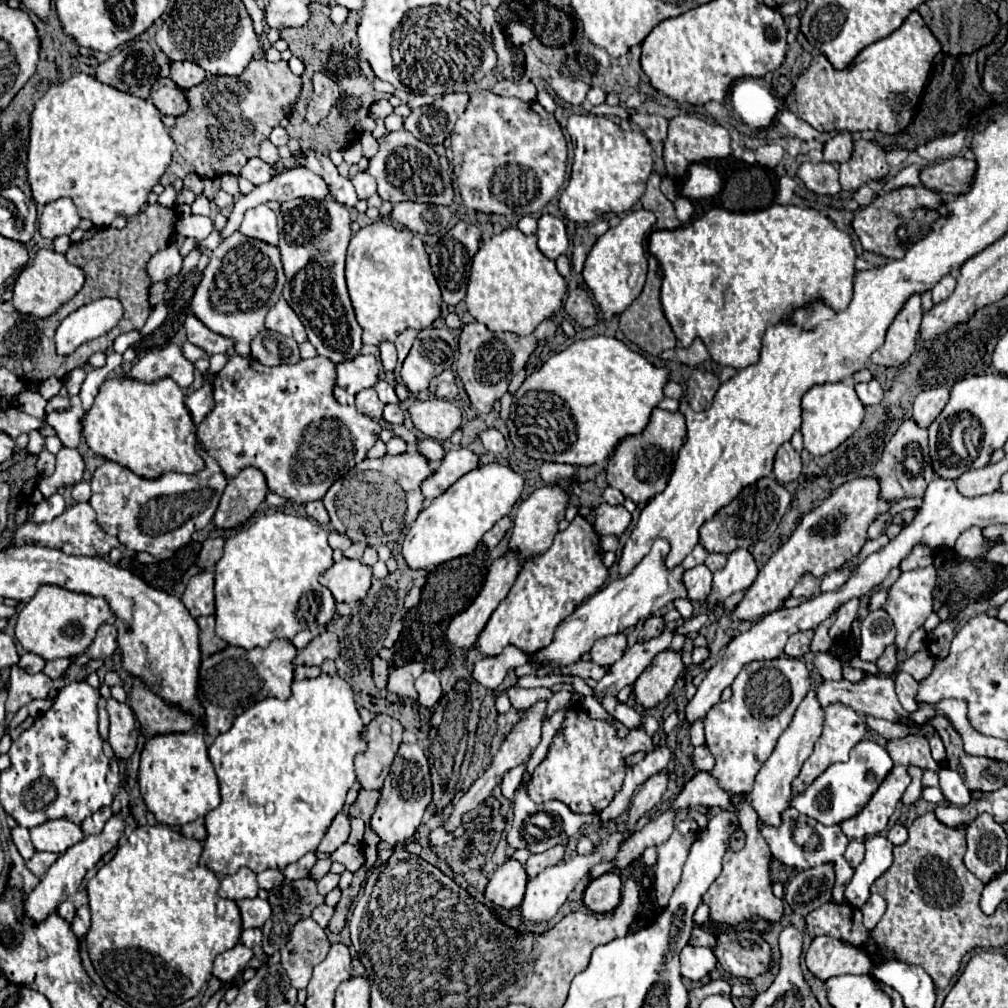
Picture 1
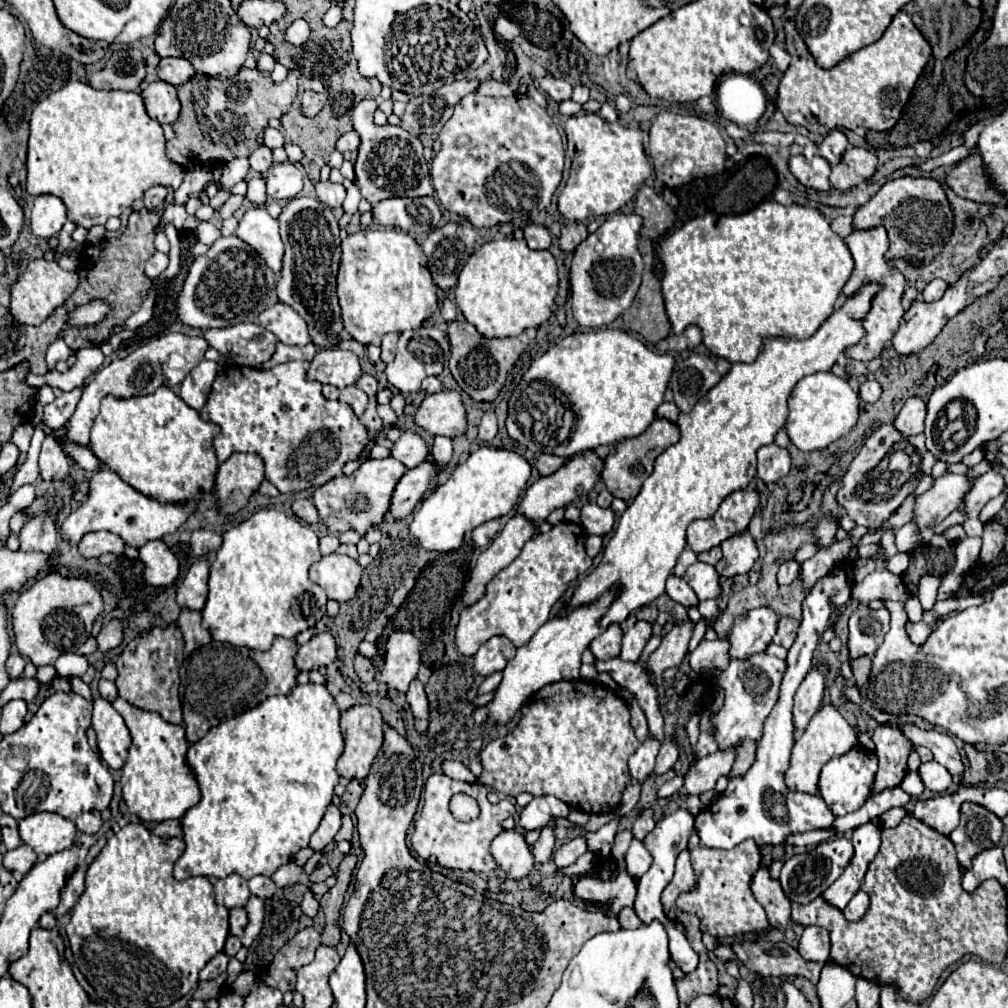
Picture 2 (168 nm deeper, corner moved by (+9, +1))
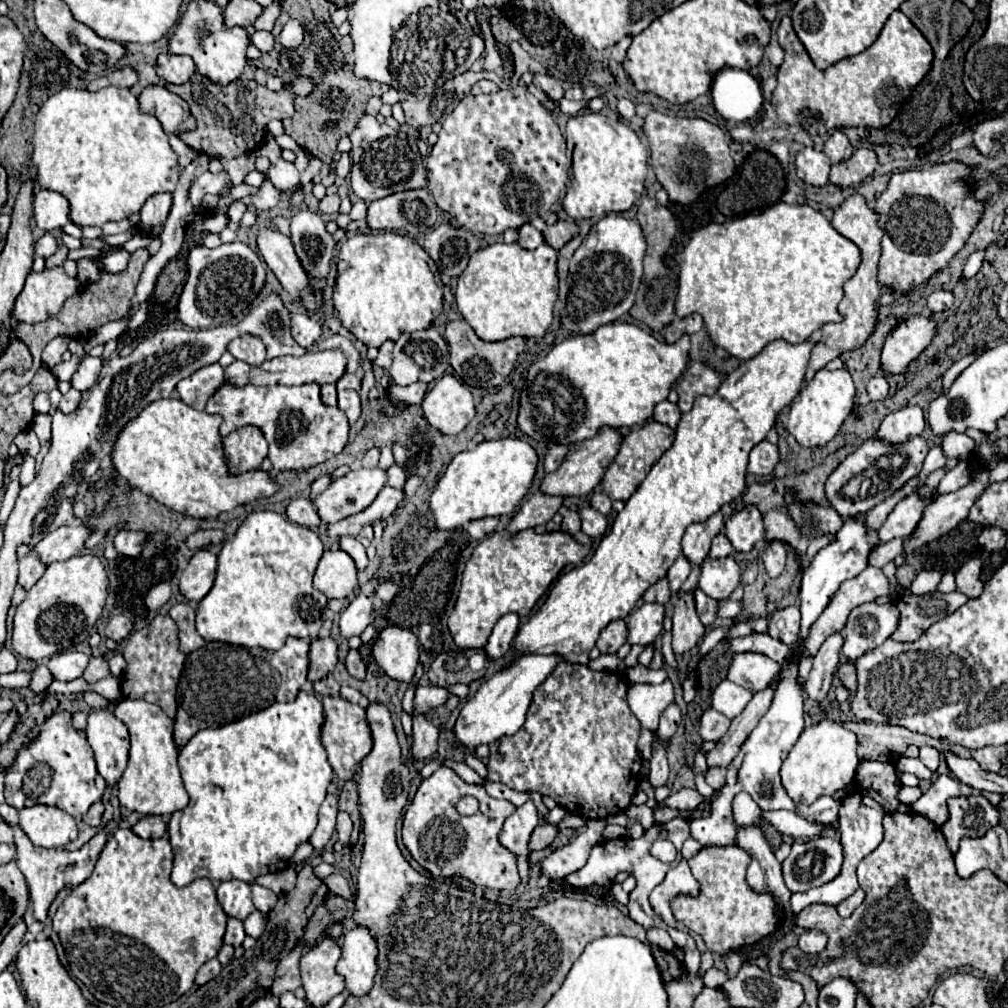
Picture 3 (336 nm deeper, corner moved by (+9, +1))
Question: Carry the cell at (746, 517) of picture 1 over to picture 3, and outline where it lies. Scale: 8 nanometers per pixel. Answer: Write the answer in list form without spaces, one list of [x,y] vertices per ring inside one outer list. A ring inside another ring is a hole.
[[[717,511],[707,521],[689,525],[685,535],[683,535],[683,555],[693,565],[699,565],[707,557],[713,537],[717,537],[723,527],[725,527],[725,521],[723,521],[723,513],[721,511]]]

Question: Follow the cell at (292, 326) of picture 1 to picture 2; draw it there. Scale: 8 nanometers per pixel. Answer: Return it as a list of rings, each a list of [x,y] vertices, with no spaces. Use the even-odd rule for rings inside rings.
[[[275,303],[275,305],[267,307],[259,315],[259,323],[267,331],[271,331],[279,341],[283,341],[287,345],[307,345],[307,343],[311,343],[311,337],[307,333],[307,323],[289,305]]]

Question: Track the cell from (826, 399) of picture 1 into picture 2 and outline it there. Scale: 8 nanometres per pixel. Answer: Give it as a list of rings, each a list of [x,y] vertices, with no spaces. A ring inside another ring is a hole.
[[[831,371],[813,373],[797,383],[789,399],[789,417],[787,417],[787,435],[795,447],[809,453],[815,449],[825,449],[839,437],[847,435],[857,423],[859,395],[851,389],[849,381],[833,375]]]

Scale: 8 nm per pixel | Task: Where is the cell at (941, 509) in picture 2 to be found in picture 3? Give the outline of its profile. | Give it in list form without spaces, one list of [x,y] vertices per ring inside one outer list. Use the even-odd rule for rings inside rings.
[[[933,489],[927,497],[921,495],[921,491],[911,493],[909,497],[905,497],[903,501],[899,501],[895,505],[895,509],[889,513],[887,521],[883,523],[883,527],[879,529],[879,541],[887,543],[891,539],[899,539],[899,537],[907,537],[911,535],[917,527],[919,521],[923,519],[925,509],[939,497],[941,493],[937,489]]]

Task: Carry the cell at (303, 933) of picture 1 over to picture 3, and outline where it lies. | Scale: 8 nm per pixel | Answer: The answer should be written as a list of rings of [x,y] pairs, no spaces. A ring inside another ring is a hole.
[[[299,943],[295,945],[277,965],[275,977],[273,977],[273,987],[271,993],[275,997],[281,997],[285,991],[295,991],[297,987],[301,987],[301,977],[299,977],[299,959],[305,951],[309,951],[311,945],[307,943]]]

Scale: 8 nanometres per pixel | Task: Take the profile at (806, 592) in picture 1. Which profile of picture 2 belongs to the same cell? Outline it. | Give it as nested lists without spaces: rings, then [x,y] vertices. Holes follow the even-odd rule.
[[[793,559],[783,561],[781,567],[779,567],[779,573],[777,573],[777,583],[787,585],[787,583],[797,579],[797,573],[799,573],[799,563],[797,561],[793,561]]]

